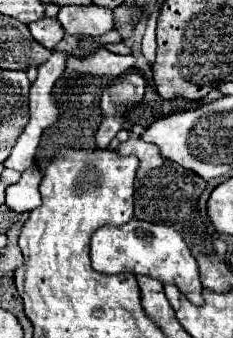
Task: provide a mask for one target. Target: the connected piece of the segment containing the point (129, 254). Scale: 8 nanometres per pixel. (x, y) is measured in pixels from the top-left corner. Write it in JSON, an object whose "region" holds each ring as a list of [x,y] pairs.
{"region":[[[129,220],[123,226],[103,226],[91,238],[93,270],[101,274],[145,274],[163,284],[177,284],[177,288],[197,306],[203,304],[203,286],[199,280],[197,262],[183,242],[181,234],[165,224],[151,224],[145,220]]]}

